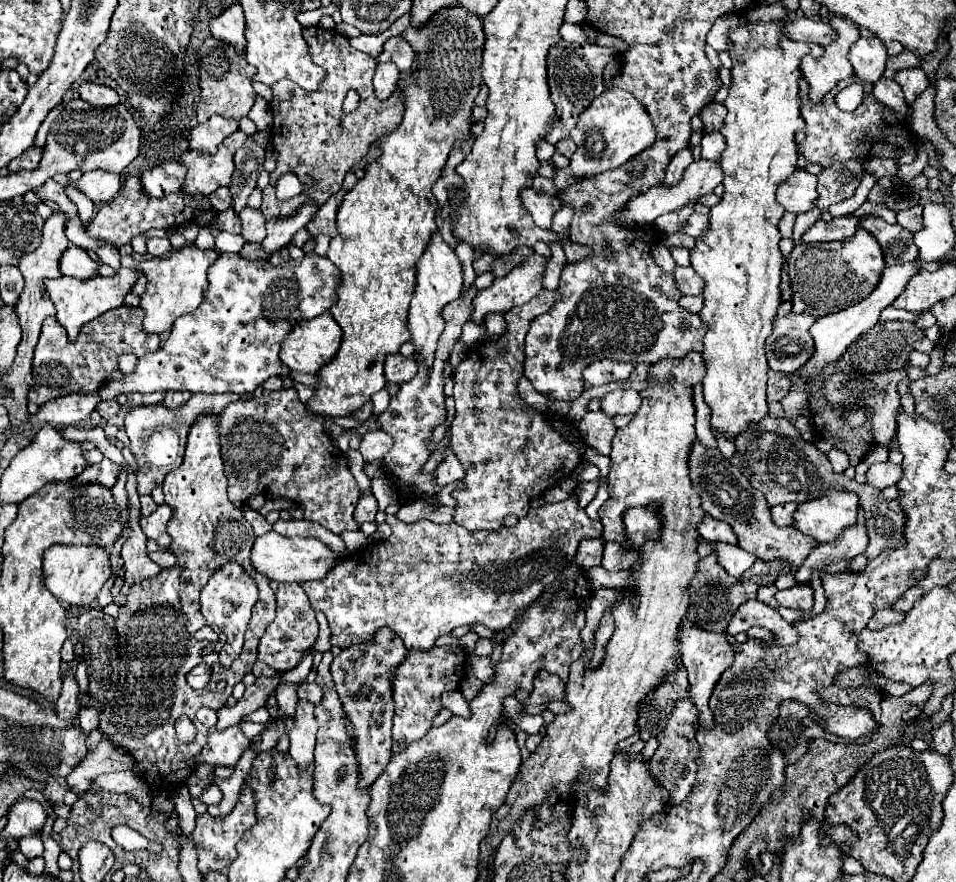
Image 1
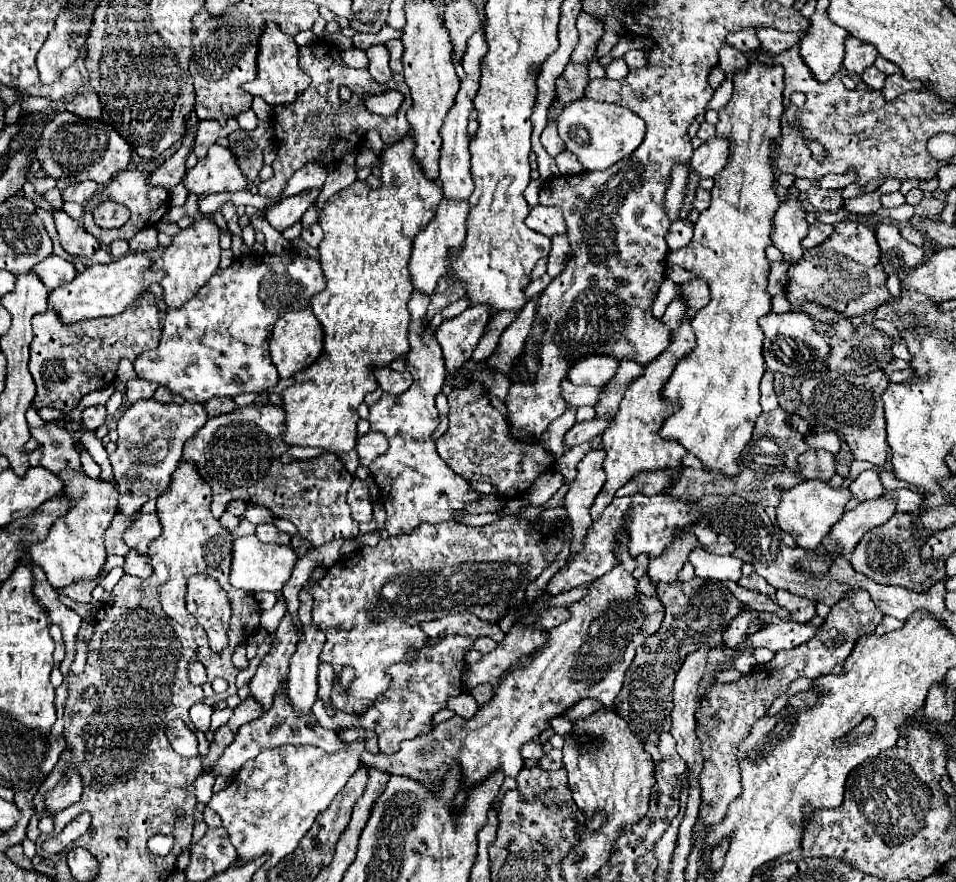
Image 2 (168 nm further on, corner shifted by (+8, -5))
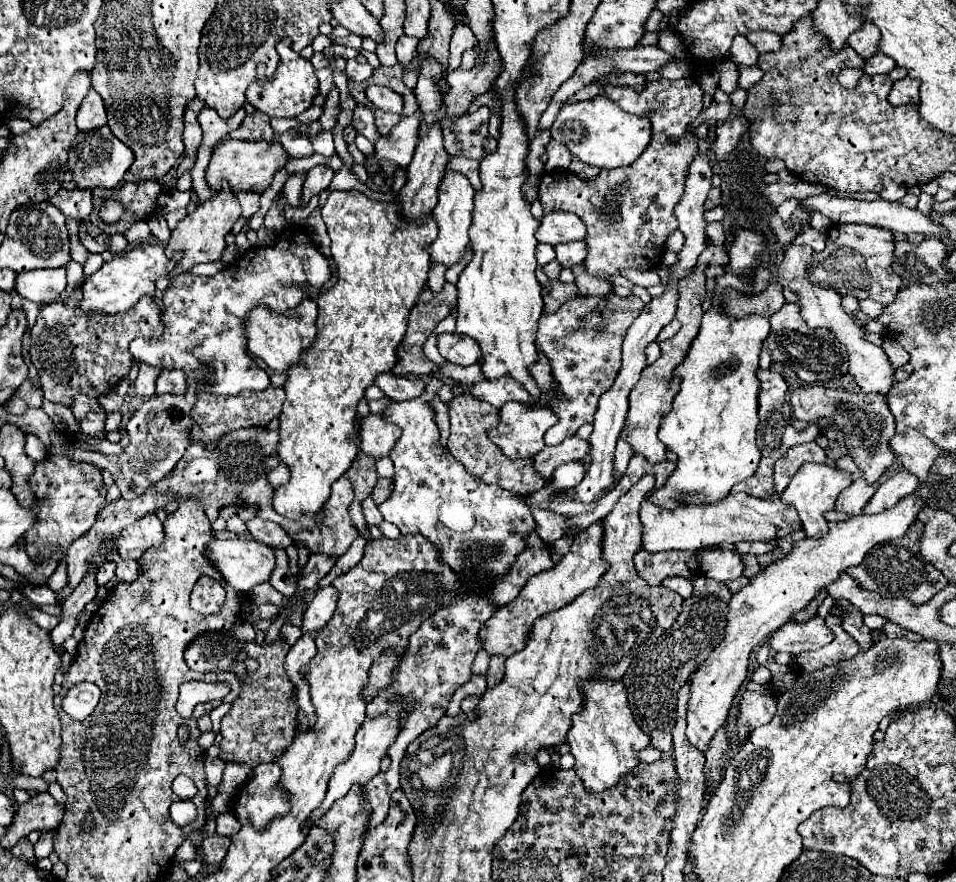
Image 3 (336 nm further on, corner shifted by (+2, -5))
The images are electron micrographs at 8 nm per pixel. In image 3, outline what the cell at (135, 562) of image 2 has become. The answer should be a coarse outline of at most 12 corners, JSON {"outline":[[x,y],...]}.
{"outline":[[120,559],[116,563],[118,581],[134,581],[140,577],[140,563]]}

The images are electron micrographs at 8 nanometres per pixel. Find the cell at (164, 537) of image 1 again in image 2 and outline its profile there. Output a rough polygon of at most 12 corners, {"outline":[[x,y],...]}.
{"outline":[[156,513],[138,515],[122,533],[130,549],[144,555],[162,531]]}

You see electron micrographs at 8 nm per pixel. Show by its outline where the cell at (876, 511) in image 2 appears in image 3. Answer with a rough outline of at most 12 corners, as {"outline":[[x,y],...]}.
{"outline":[[896,473],[878,487],[862,513],[876,515],[920,487],[912,473]]}

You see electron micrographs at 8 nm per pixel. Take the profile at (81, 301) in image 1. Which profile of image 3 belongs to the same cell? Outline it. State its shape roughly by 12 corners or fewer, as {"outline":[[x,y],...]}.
{"outline":[[158,243],[116,255],[82,285],[84,311],[116,315],[172,269]]}

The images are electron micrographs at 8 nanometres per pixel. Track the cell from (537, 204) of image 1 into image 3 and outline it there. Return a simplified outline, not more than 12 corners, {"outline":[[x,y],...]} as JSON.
{"outline":[[566,211],[542,217],[536,239],[566,243],[586,237],[584,223]]}

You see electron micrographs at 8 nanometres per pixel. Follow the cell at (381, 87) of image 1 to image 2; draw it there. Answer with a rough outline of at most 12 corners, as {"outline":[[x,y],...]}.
{"outline":[[382,43],[366,49],[370,75],[384,83],[392,71],[388,49]]}

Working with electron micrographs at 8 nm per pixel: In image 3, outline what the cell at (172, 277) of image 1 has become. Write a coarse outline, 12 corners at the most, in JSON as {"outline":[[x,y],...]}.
{"outline":[[224,183],[178,223],[166,253],[180,263],[158,287],[222,257],[240,209]]}

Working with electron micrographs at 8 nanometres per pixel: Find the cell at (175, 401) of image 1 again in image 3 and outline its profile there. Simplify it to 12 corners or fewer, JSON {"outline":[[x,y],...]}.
{"outline":[[162,371],[156,381],[156,395],[182,393],[186,375]]}

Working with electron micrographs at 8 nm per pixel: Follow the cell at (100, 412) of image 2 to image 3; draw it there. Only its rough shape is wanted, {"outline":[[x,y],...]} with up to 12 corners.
{"outline":[[76,395],[72,413],[82,421],[88,413],[104,413],[88,395]]}

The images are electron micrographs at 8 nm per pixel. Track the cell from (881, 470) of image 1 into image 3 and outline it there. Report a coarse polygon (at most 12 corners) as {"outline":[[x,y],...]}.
{"outline":[[856,479],[838,495],[836,509],[860,515],[876,487]]}

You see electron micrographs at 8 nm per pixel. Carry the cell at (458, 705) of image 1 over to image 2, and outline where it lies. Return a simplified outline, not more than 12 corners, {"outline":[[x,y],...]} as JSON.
{"outline":[[470,693],[448,699],[448,709],[460,717],[472,717],[478,705]]}

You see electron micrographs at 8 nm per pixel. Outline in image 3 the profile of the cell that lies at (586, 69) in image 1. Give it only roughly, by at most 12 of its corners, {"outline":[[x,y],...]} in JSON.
{"outline":[[554,139],[546,145],[546,171],[568,169],[572,153]]}

